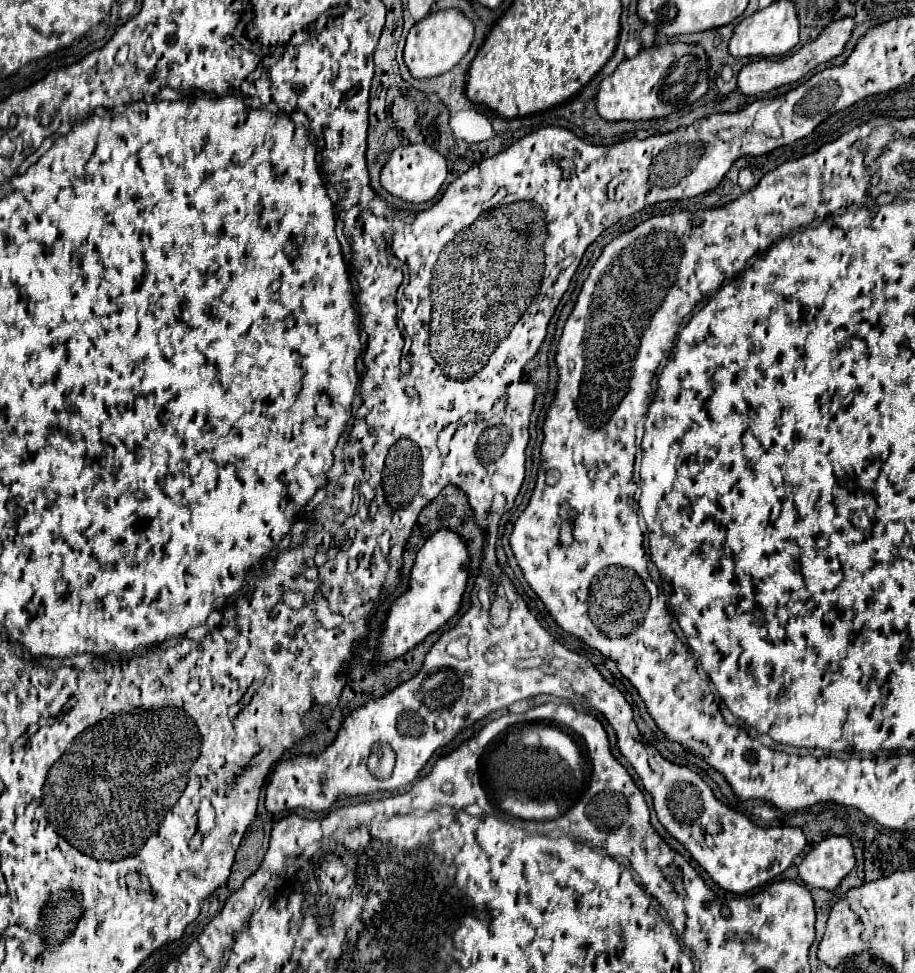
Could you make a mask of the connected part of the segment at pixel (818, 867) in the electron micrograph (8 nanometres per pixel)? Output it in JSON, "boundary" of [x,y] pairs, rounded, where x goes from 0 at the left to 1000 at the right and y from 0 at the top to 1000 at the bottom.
{"boundary":[[[908,858],[889,871],[871,889],[873,901],[884,912],[915,914],[921,901],[934,891],[934,877],[928,860]]]}

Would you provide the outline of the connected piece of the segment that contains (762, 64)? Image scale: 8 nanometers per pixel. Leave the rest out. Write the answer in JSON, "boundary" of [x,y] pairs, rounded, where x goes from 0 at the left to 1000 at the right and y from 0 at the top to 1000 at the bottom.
{"boundary":[[[921,17],[917,22],[910,22],[902,28],[902,32],[886,44],[882,44],[880,48],[875,48],[871,54],[862,57],[862,59],[854,59],[854,61],[832,61],[832,63],[823,63],[819,67],[814,67],[808,75],[808,91],[812,94],[812,98],[832,98],[838,96],[843,91],[849,91],[854,87],[862,87],[873,83],[880,75],[884,75],[886,71],[891,71],[893,67],[919,57],[923,52],[926,42],[930,40],[934,22],[930,17]]]}

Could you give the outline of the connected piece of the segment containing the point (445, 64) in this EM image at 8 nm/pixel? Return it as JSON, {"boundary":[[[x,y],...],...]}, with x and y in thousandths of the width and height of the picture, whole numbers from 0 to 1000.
{"boundary":[[[502,9],[469,13],[462,22],[456,22],[445,36],[445,44],[440,50],[443,67],[454,81],[471,81],[484,77],[508,59],[510,50],[515,48],[515,42],[517,42],[517,24]]]}

